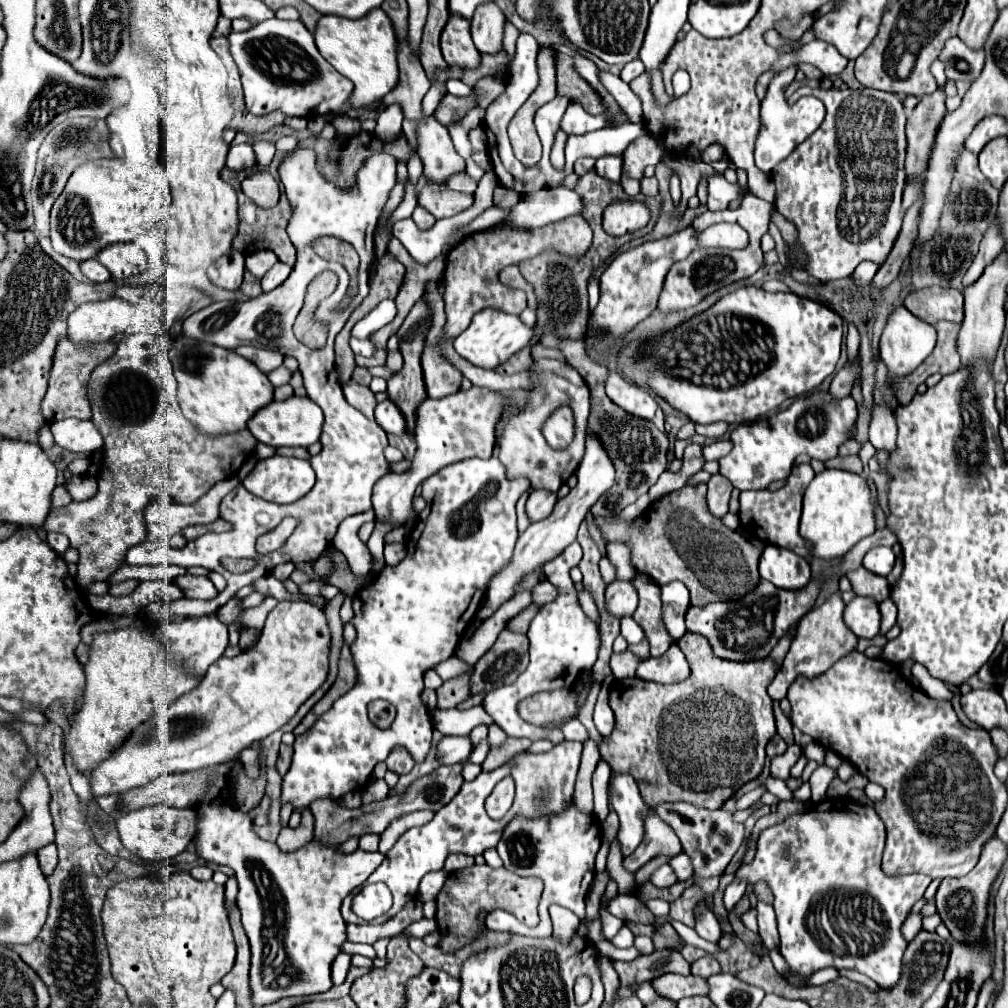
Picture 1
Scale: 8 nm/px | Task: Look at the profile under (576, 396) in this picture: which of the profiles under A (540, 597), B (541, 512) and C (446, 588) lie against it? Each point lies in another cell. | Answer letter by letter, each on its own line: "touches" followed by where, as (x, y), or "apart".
A: apart
B: touches (544, 489)
C: touches (507, 471)

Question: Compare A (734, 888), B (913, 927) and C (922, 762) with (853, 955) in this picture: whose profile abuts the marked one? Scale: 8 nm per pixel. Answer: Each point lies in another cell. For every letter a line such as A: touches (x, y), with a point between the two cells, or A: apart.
A: touches (743, 878)
B: touches (901, 927)
C: touches (883, 851)

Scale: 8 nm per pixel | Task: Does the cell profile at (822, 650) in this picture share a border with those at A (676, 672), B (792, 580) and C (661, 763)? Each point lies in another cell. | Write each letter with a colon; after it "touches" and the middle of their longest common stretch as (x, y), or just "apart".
A: apart
B: apart
C: touches (768, 686)

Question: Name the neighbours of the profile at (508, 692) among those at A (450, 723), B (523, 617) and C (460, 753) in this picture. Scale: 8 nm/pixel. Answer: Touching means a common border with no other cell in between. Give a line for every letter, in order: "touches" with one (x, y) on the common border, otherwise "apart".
A: touches (487, 713)
B: touches (531, 619)
C: apart

